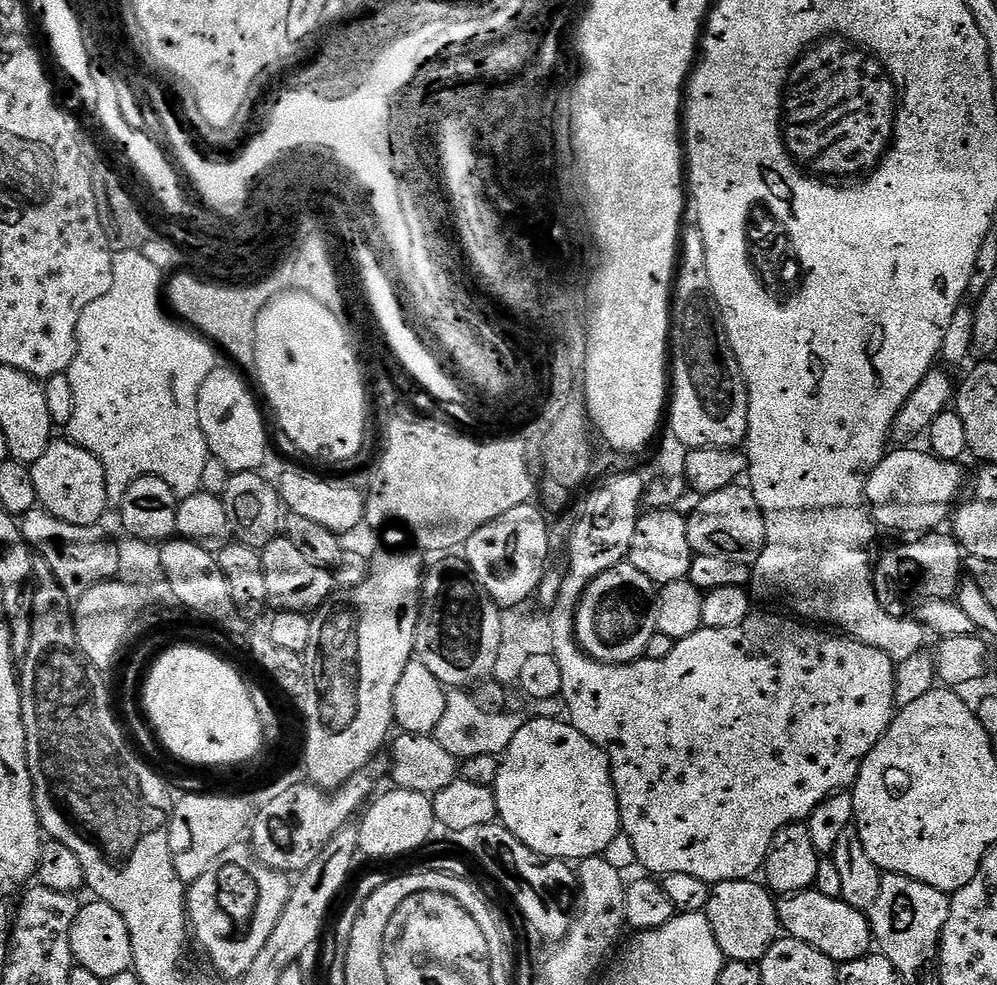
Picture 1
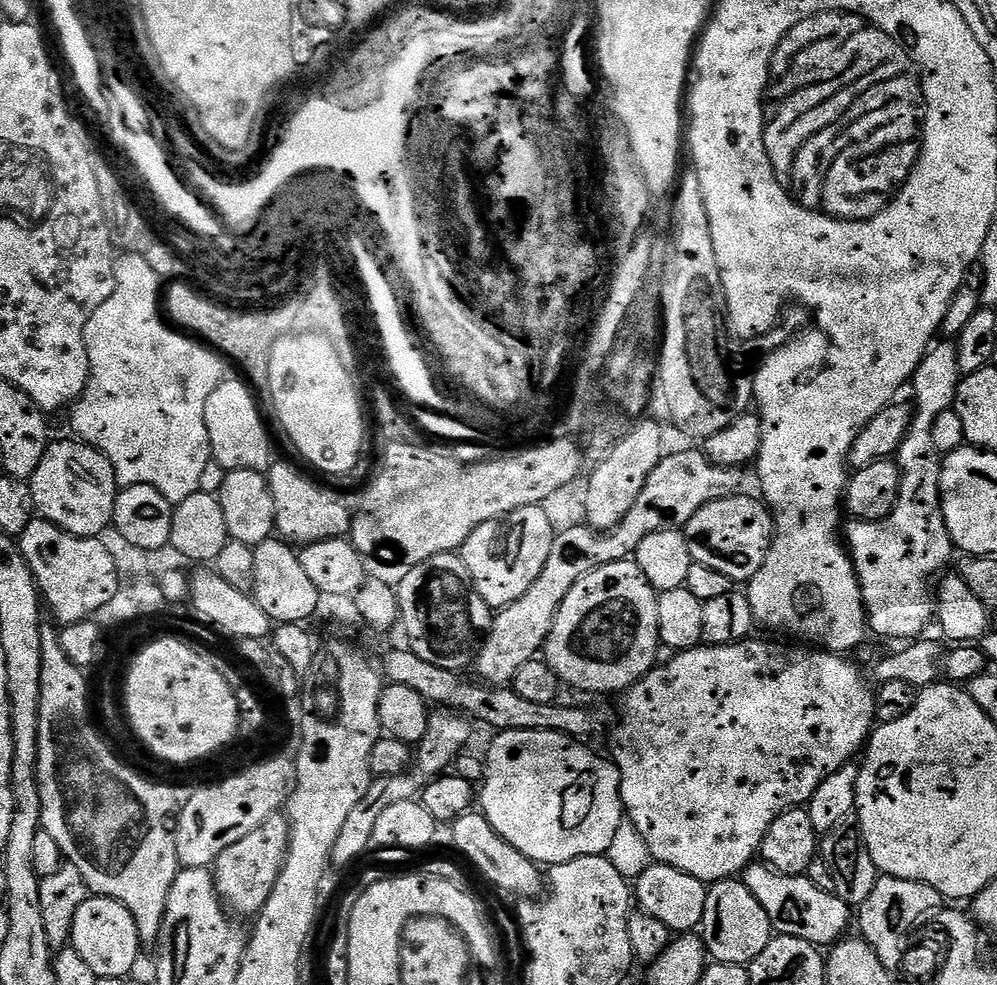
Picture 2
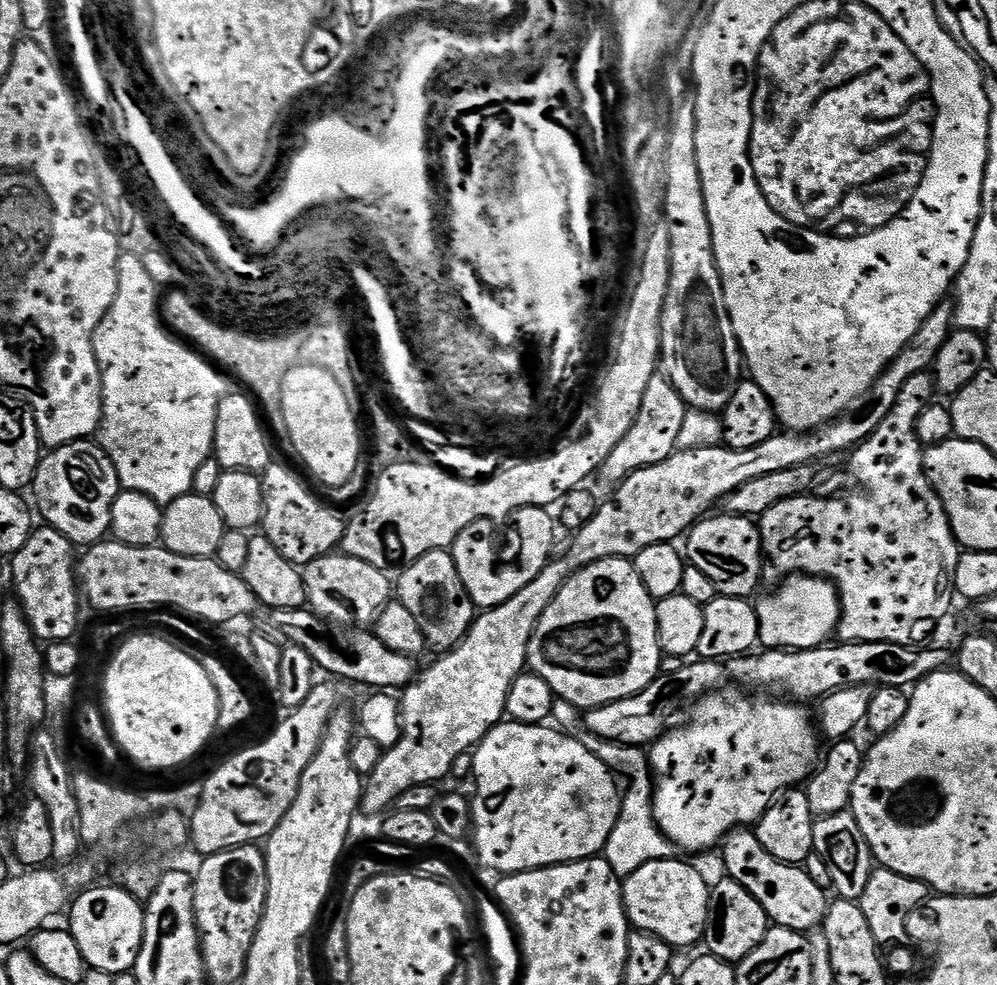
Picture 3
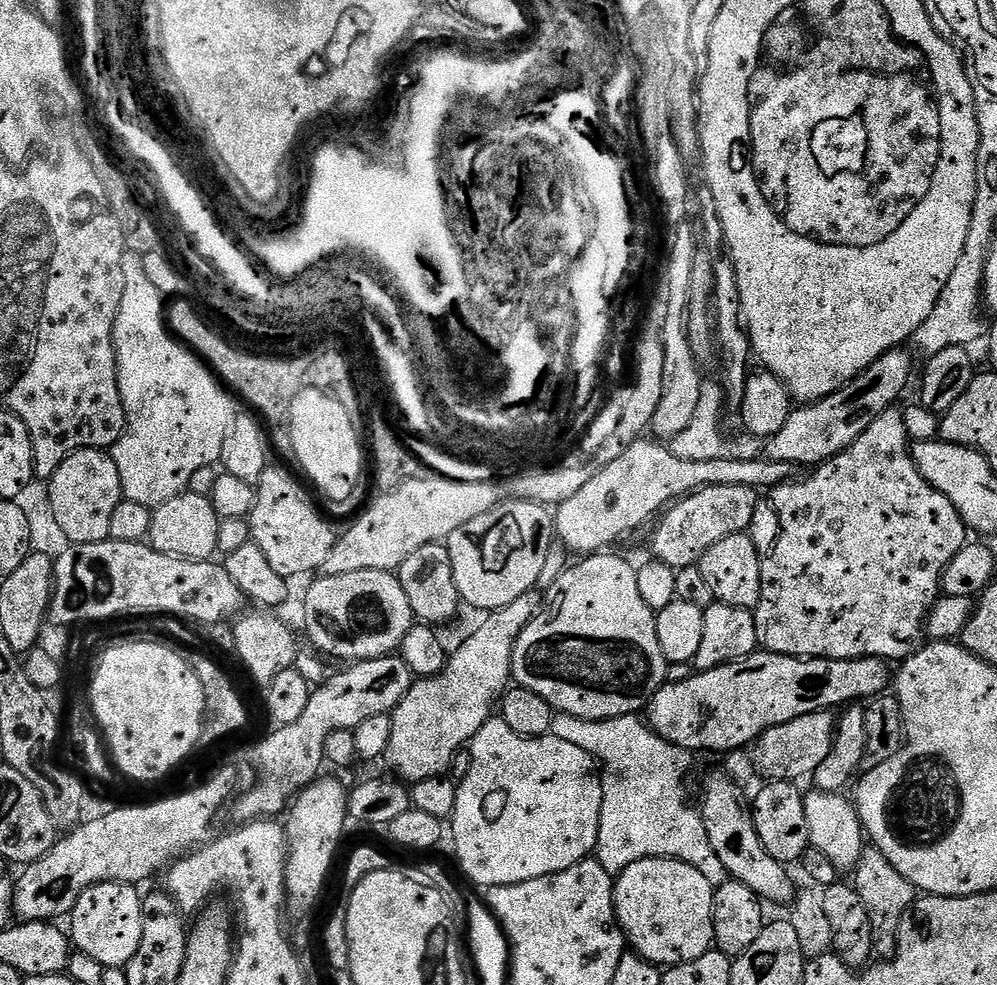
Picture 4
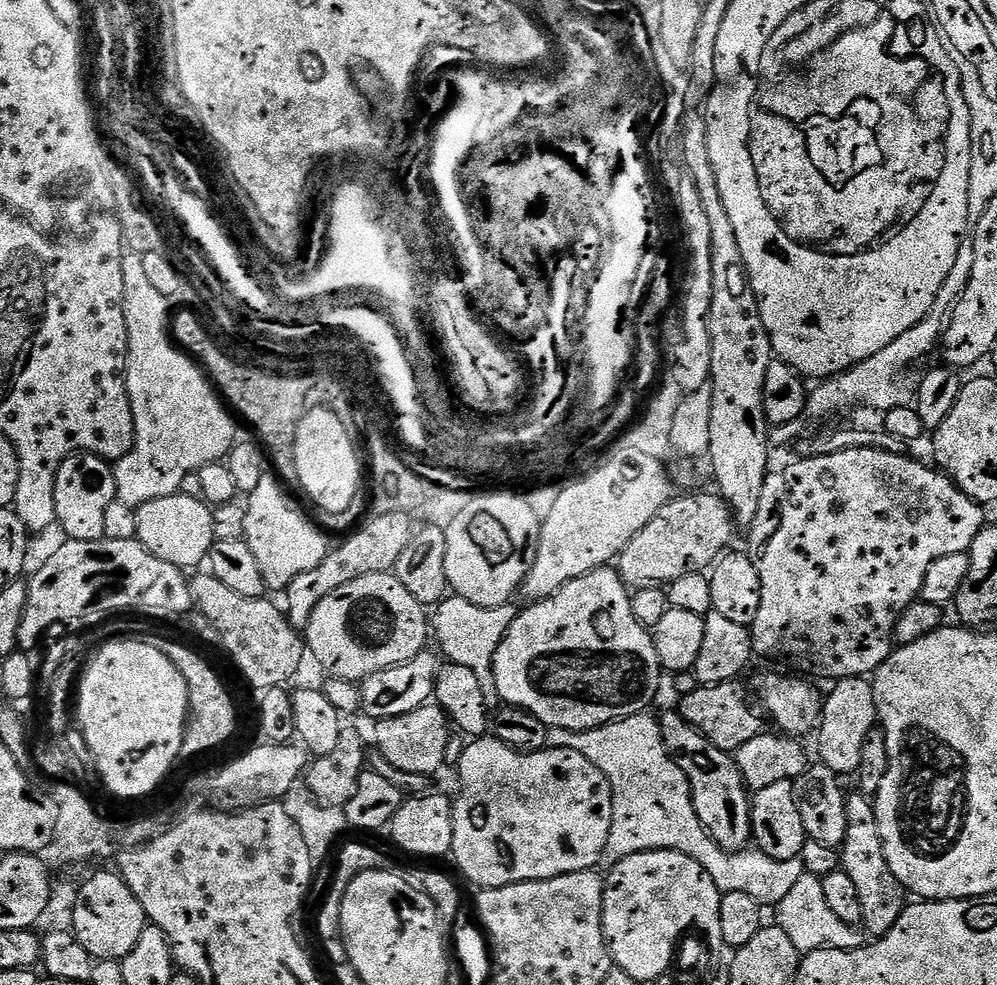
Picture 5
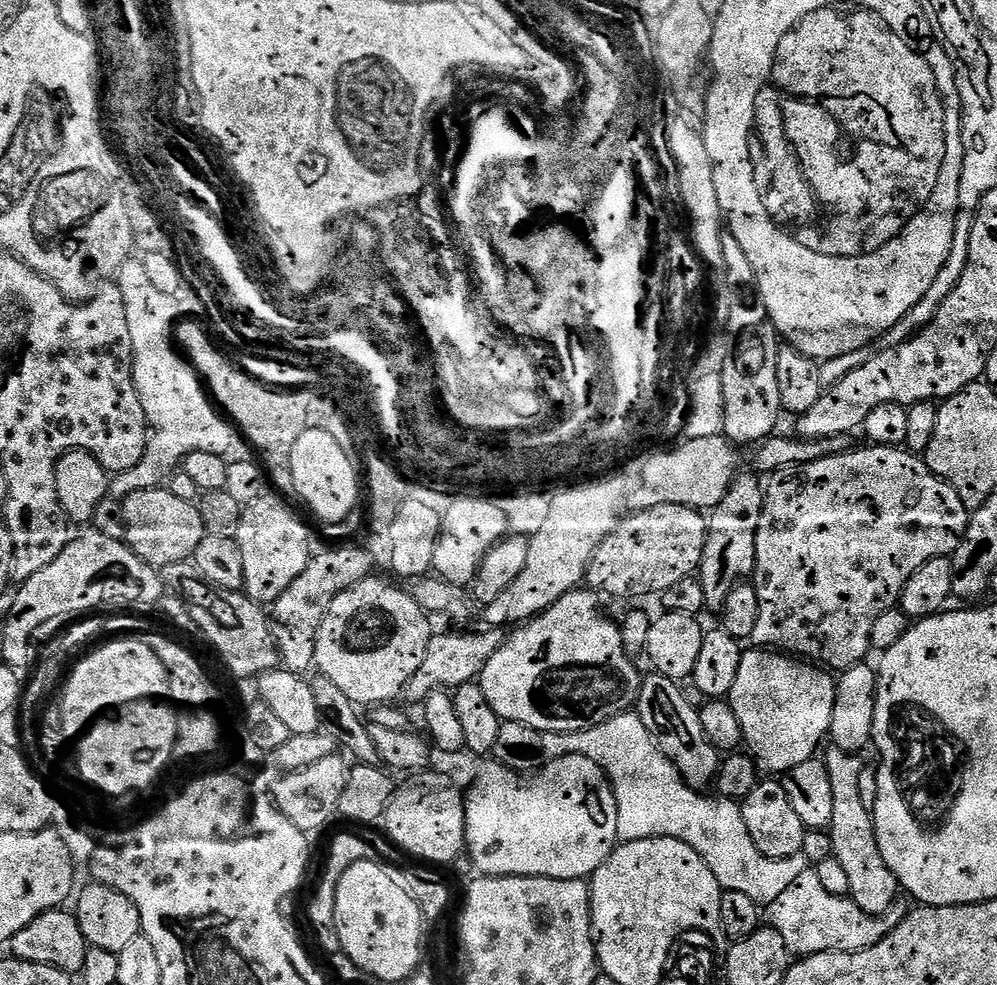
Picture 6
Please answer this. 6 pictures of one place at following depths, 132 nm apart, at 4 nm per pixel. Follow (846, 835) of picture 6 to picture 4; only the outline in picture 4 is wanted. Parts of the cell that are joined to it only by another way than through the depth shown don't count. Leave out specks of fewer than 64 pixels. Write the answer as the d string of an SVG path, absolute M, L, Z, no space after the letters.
M875 850L865 851L864 857L854 869L854 887L858 898L862 898L862 906L866 906L866 915L870 918L870 930L872 931L872 950L881 961L892 959L896 955L896 943L898 942L898 930L906 910L916 903L918 889L915 888L882 853Z

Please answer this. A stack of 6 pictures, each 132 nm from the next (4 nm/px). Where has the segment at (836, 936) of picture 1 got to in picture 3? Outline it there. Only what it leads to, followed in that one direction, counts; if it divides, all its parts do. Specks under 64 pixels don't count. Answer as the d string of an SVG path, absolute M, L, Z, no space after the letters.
M737 828L736 831L728 833L722 841L722 855L725 873L734 882L750 890L754 898L758 898L762 910L766 910L769 921L775 927L807 934L823 925L830 903L829 893L820 889L803 867L778 862L774 854L766 854L755 831Z

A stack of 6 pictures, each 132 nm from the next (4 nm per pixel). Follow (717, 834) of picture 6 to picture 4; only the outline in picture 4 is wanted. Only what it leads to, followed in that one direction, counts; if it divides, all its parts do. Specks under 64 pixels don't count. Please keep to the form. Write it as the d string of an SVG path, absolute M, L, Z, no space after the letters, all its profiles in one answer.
M556 712L552 716L551 735L562 738L562 742L574 742L574 746L589 752L602 773L605 789L611 793L605 795L602 802L594 853L595 859L600 861L607 872L619 874L634 862L663 856L665 860L681 860L694 866L694 870L698 870L698 874L702 874L702 878L706 878L706 882L713 886L728 881L730 877L726 866L722 866L722 861L714 854L714 846L710 846L710 834L706 834L704 817L688 801L688 788L684 785L684 779L688 776L688 767L693 757L687 748L666 742L639 715L619 716L613 720L579 720L565 712Z

